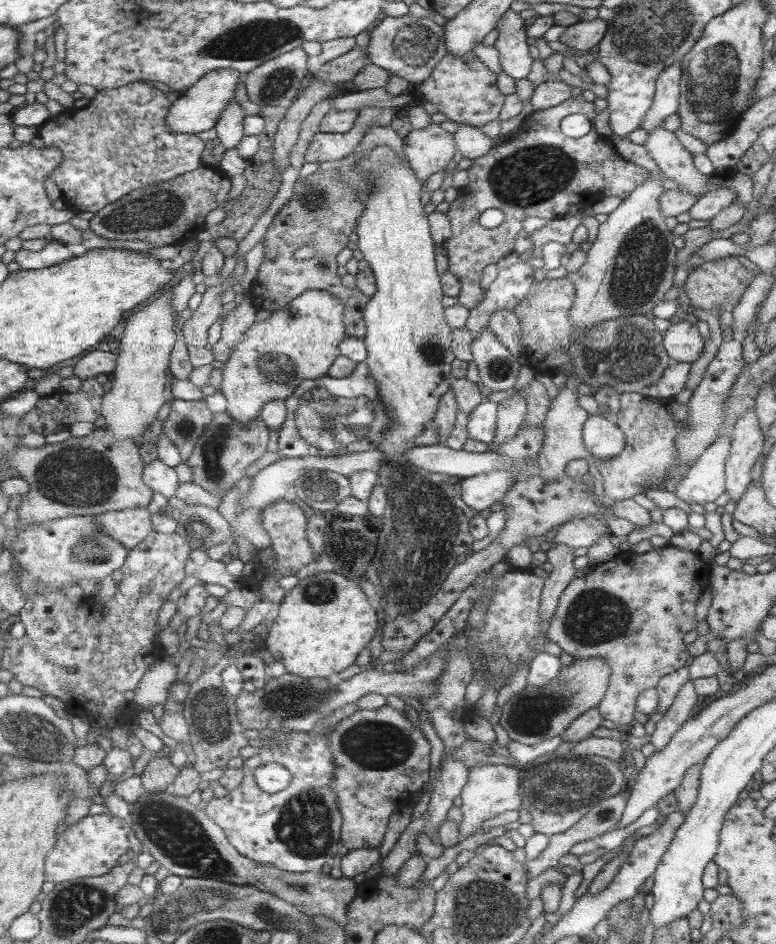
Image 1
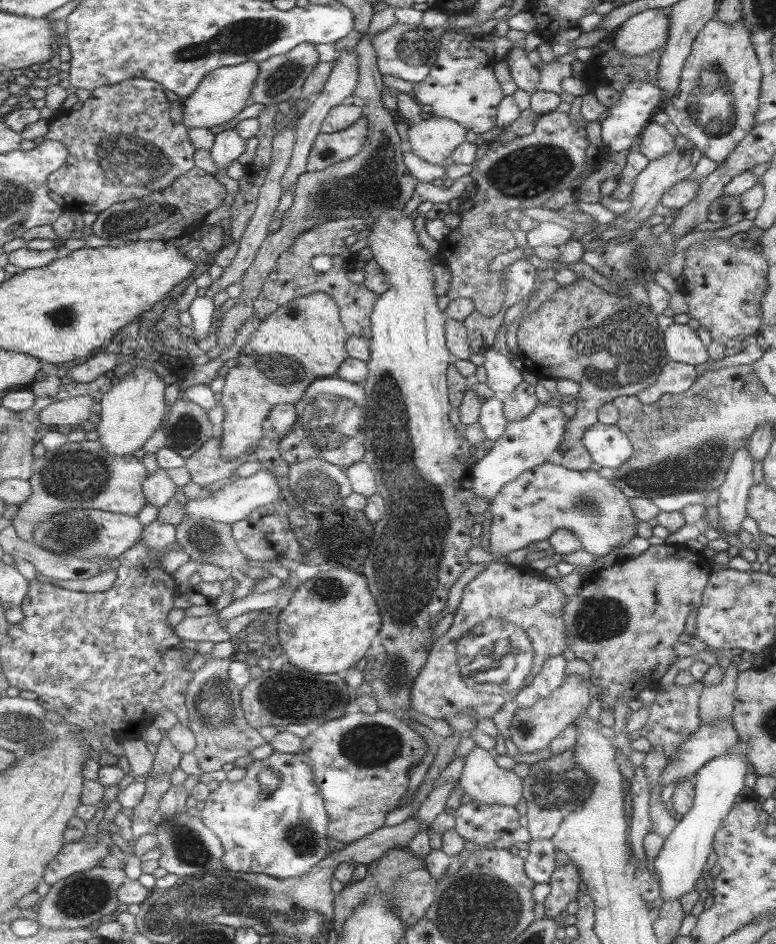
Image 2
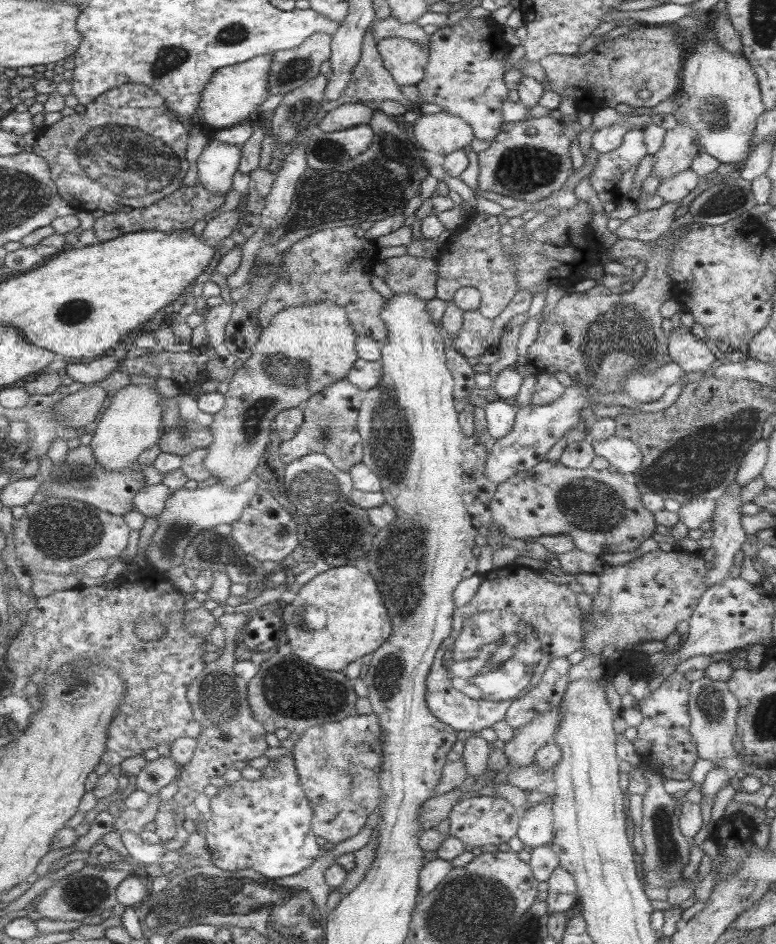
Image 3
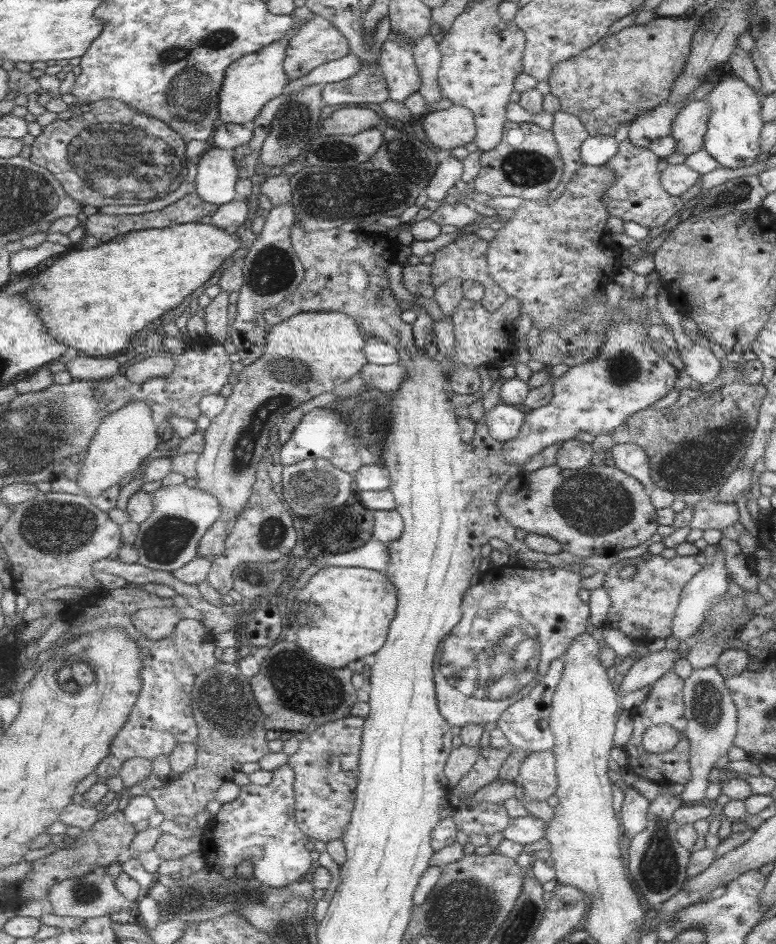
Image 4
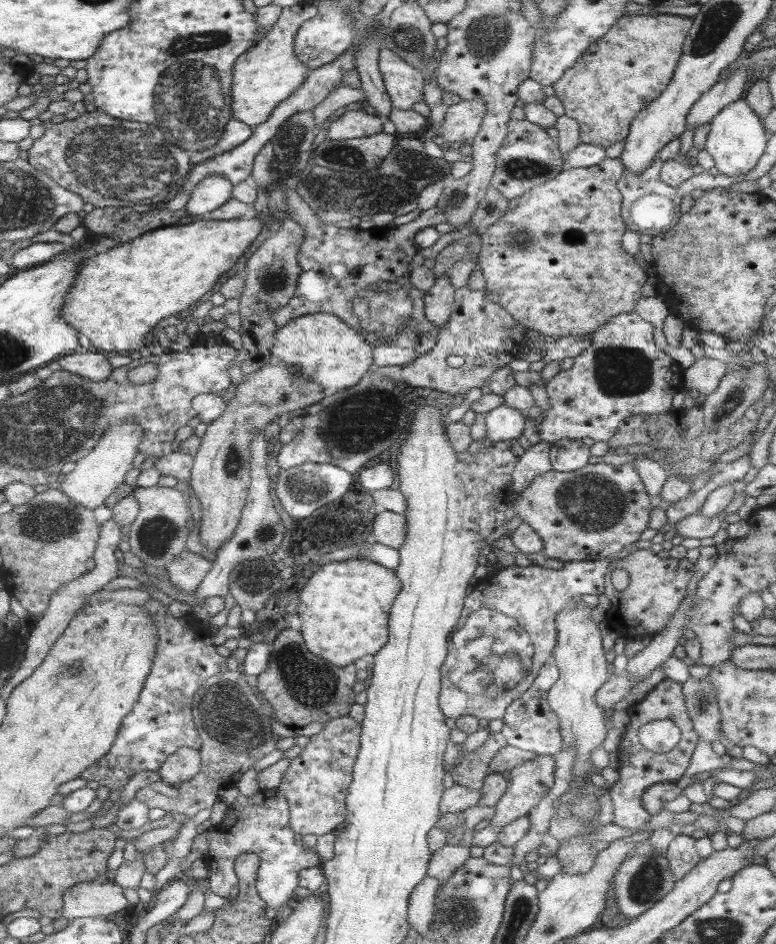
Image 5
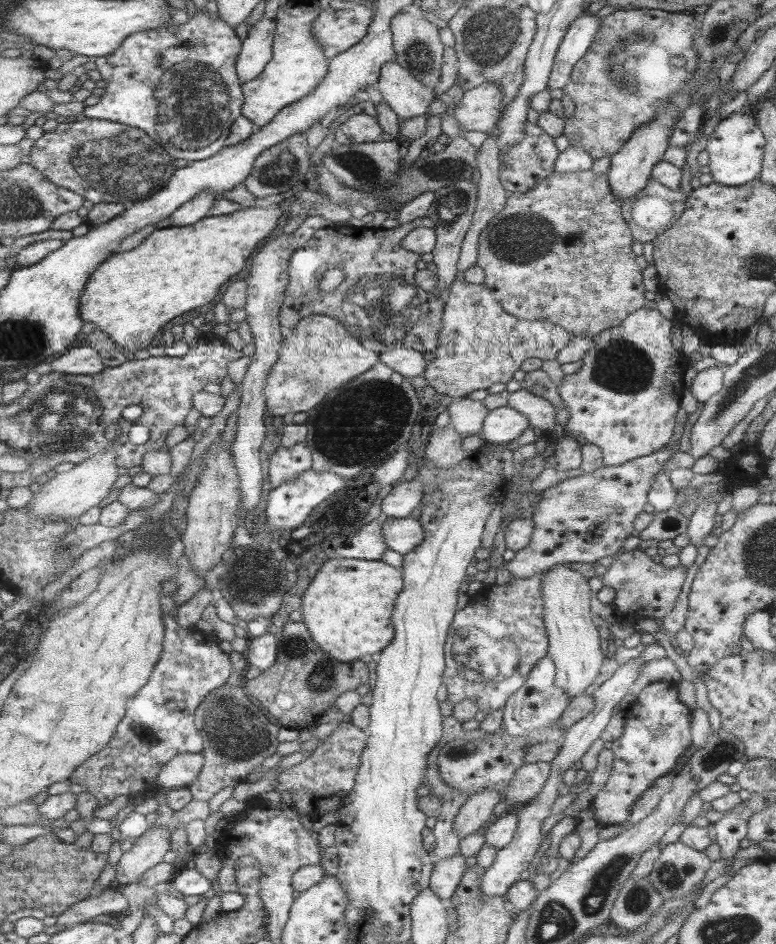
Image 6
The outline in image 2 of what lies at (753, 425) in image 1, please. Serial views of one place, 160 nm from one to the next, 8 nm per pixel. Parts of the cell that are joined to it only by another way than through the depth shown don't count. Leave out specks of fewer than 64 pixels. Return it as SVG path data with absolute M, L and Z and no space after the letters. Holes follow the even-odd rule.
M747 446L741 447L733 454L725 482L718 490L720 499L717 505L721 517L719 524L725 532L735 536L741 529L740 522L746 517L746 500L750 486L754 484L751 477L753 463Z

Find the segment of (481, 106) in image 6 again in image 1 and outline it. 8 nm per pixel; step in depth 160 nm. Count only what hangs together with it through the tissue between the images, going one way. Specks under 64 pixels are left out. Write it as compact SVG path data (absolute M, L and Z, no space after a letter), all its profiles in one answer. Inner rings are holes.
M438 124L412 130L404 138L408 163L421 182L444 172L458 153L456 137Z

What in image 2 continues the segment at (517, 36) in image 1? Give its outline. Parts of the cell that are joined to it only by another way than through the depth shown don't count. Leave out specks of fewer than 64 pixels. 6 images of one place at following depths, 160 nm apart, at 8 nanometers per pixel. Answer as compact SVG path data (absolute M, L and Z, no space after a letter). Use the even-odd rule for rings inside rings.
M511 47L507 53L506 61L509 64L515 82L520 89L532 96L537 91L537 85L541 80L541 70L537 69L533 62L527 58L524 47Z

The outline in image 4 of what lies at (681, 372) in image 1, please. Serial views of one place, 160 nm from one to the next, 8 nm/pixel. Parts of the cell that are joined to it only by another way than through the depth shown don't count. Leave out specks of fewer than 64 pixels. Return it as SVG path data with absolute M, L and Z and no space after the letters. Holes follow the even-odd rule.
M634 319L613 324L606 329L606 343L599 348L598 356L585 364L569 368L560 378L553 377L555 396L551 404L536 410L526 410L525 422L520 434L513 441L504 443L504 459L508 460L509 464L518 464L524 468L526 463L529 463L534 456L540 455L549 446L577 439L577 435L581 432L589 433L594 438L605 434L614 435L616 428L630 416L637 411L648 409L651 404L655 404L657 400L673 392L677 376L679 371L675 370L675 366L666 362L652 346L643 324Z

